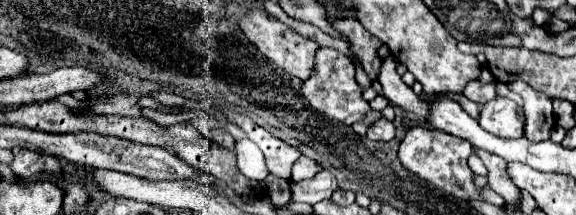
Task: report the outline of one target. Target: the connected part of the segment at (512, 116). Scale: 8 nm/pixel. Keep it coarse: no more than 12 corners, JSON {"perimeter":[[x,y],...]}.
{"perimeter":[[506,97],[482,105],[480,127],[524,137],[524,109]]}

